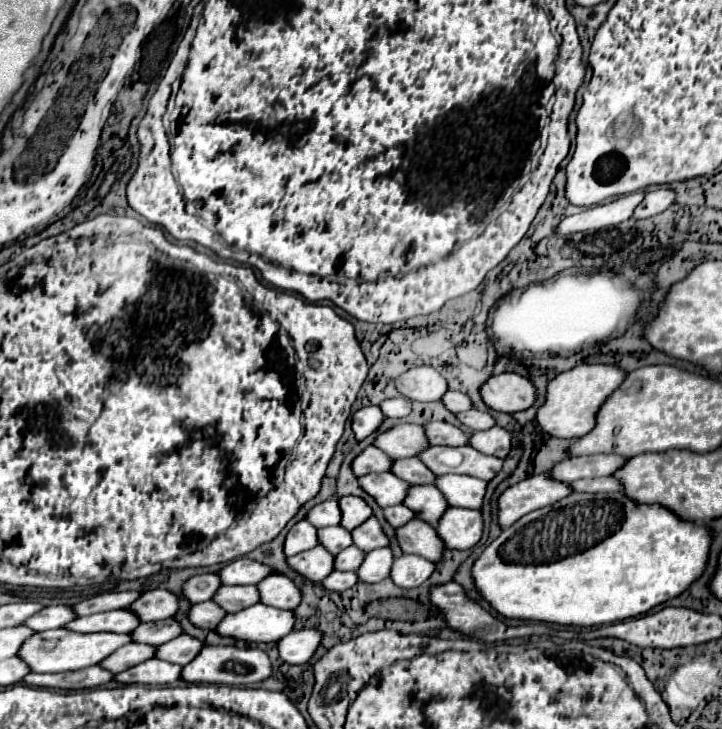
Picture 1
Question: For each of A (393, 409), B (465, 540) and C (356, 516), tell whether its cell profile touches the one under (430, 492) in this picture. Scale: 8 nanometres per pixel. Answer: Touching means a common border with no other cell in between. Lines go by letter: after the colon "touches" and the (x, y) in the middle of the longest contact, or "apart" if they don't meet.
A: apart
B: touches (439, 516)
C: apart

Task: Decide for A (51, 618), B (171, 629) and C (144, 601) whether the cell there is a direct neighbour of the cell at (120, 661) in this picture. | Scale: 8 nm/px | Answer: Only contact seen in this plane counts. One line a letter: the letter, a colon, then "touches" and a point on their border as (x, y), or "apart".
A: apart
B: touches (143, 643)
C: apart

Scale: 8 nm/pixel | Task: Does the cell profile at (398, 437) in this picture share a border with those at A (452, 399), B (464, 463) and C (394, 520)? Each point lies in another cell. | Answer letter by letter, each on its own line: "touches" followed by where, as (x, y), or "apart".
A: apart
B: touches (421, 450)
C: apart

